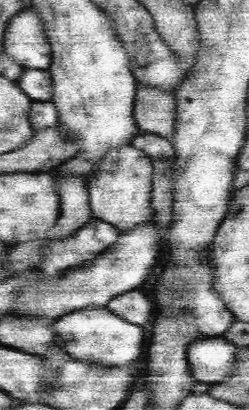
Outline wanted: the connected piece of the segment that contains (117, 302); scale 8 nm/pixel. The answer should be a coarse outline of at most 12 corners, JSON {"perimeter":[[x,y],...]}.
{"perimeter":[[142,291],[114,297],[108,309],[144,327],[152,311]]}

